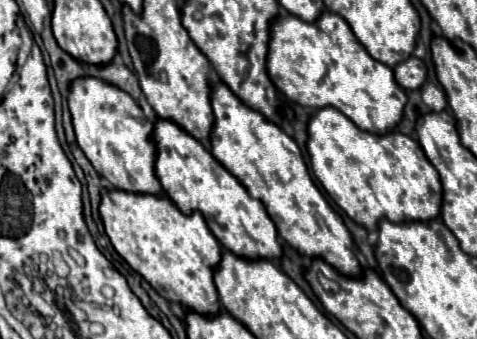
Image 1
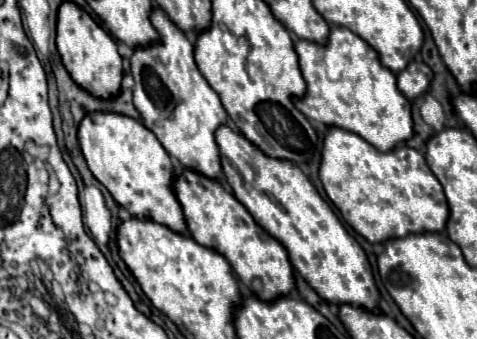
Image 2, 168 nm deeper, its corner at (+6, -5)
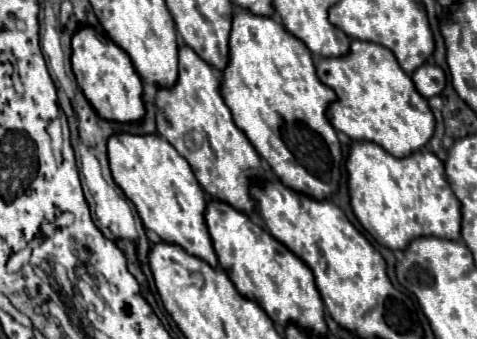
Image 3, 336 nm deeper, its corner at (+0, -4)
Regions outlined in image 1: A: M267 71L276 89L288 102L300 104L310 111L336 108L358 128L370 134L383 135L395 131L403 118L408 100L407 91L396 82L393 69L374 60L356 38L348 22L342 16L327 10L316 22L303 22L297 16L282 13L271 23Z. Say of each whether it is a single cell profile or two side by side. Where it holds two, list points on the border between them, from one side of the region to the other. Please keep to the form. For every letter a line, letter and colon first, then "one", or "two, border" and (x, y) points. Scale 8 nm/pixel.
A: one

